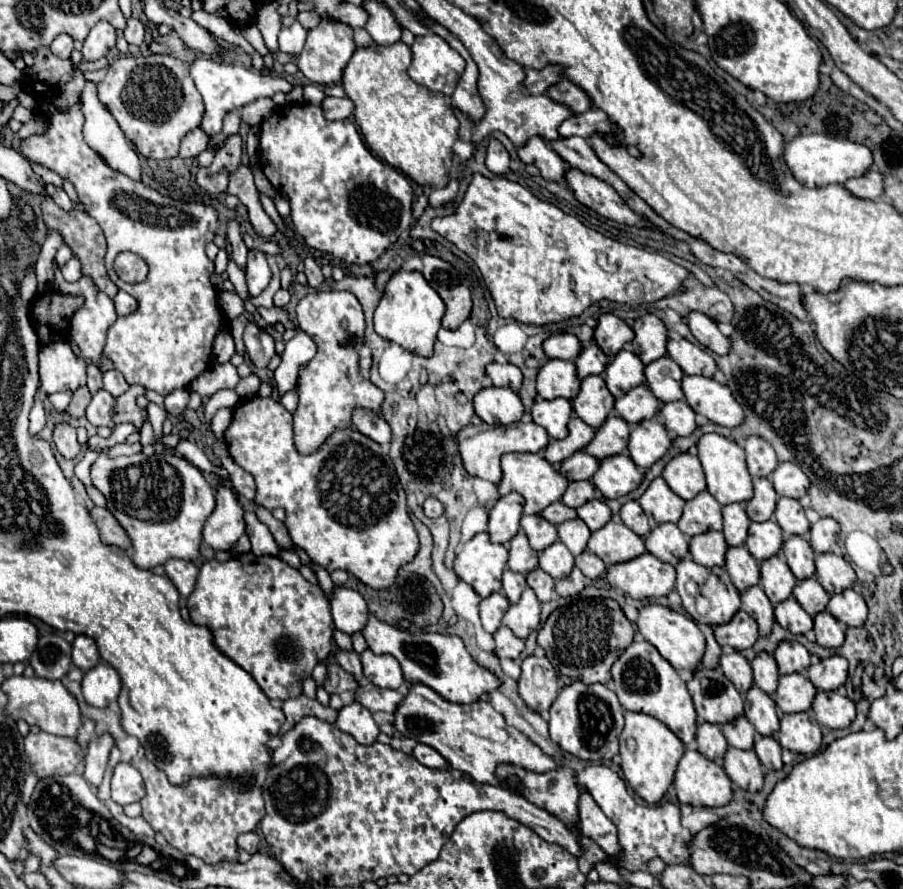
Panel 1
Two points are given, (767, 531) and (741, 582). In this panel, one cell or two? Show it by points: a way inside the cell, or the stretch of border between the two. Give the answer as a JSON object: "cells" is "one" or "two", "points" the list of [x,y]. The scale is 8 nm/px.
{"cells":"two","points":[[744,545],[749,550],[749,553],[751,553],[751,555],[759,563]]}

